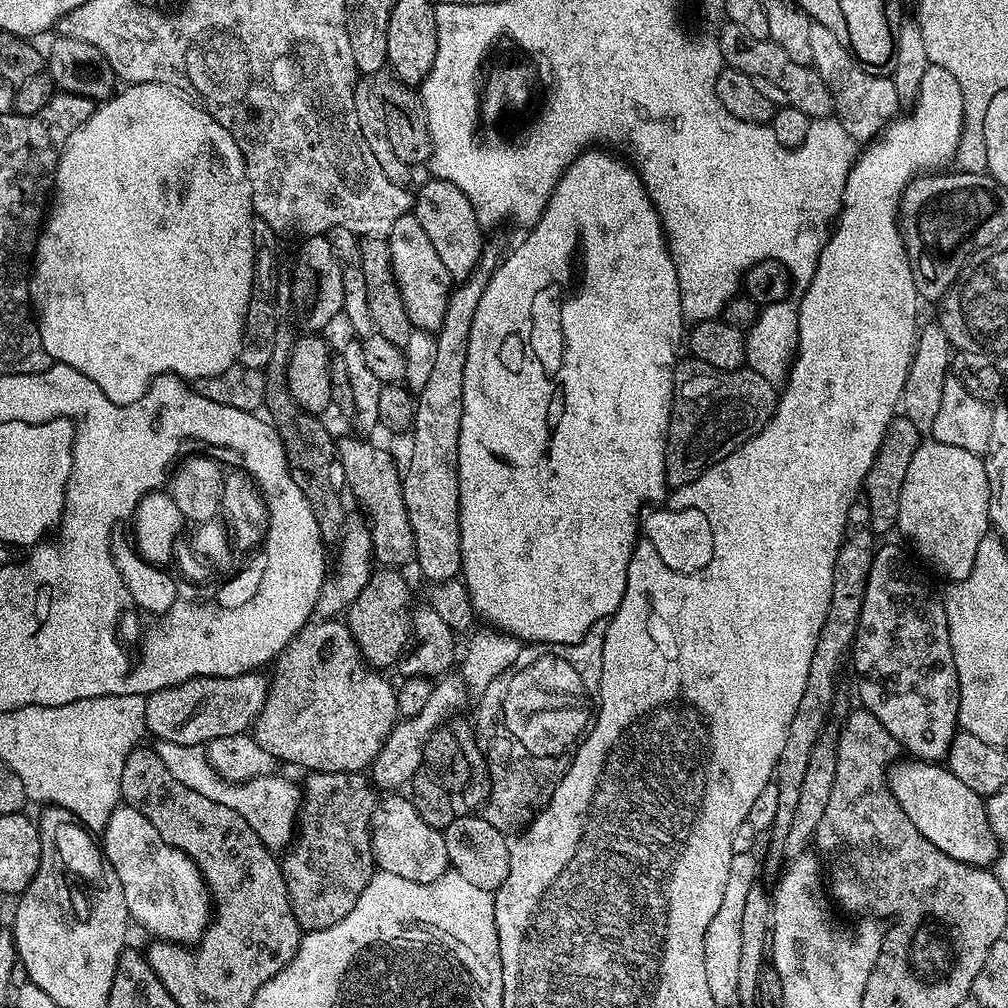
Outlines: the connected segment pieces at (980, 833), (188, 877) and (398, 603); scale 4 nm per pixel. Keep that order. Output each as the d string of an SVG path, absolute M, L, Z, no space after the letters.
M901 758L888 769L888 788L902 810L906 810L910 822L918 826L922 838L934 842L942 854L950 854L950 858L976 868L995 865L1002 845L990 828L985 797L954 778L952 771L943 763Z
M118 806L108 815L108 820L102 829L102 851L114 874L118 874L118 882L122 886L122 898L126 898L129 917L135 923L137 920L149 932L149 937L169 940L172 944L195 945L207 930L214 907L212 894L196 863L184 852L165 842L162 834L158 834L158 830L154 830L154 826L150 826L150 822L146 822L146 818L138 814L138 810L127 806Z
M396 570L373 571L366 586L362 586L362 594L358 594L358 598L354 598L346 610L346 623L358 650L369 665L377 670L388 670L391 664L393 667L410 644L412 592L399 574Z

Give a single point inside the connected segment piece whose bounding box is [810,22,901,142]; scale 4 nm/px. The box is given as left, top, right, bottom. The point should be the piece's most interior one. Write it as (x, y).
(864, 103)

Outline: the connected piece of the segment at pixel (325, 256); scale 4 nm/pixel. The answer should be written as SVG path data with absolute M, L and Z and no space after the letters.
M327 235L304 236L301 241L296 252L296 265L292 268L292 304L296 307L294 324L305 333L320 334L335 316L339 317L344 311L343 267Z

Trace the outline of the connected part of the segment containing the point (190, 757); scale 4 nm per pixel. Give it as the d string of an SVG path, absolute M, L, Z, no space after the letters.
M162 740L159 741L158 751L162 758L162 766L166 766L166 770L170 770L170 774L174 774L178 782L182 782L182 786L190 786L190 790L198 790L202 798L210 798L210 802L222 802L222 806L230 806L230 810L242 814L250 830L254 830L254 834L262 838L267 848L284 850L291 845L298 828L302 792L286 777L280 776L281 774L255 776L253 780L235 784L232 780L223 780L215 772L203 747Z

